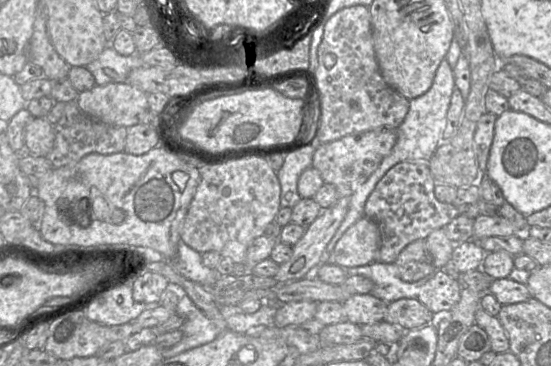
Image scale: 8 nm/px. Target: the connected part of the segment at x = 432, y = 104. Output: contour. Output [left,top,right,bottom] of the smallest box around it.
[326,59,455,256]

